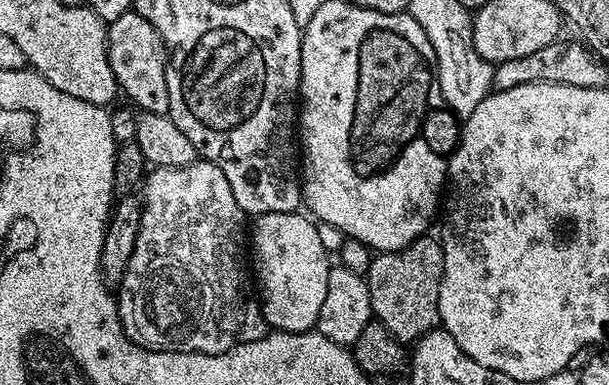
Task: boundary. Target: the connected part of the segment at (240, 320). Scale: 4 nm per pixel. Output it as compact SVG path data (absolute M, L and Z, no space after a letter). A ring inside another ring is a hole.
M197 158L195 162L181 167L155 167L143 177L142 221L138 229L138 241L134 245L134 253L130 257L130 265L118 284L118 306L120 320L124 326L126 337L134 341L146 351L176 351L194 355L221 355L243 343L261 339L266 333L264 315L260 312L260 300L254 290L250 278L250 267L246 262L246 216L238 201L234 201L234 193L230 189L230 181L226 181L222 169L207 159Z

